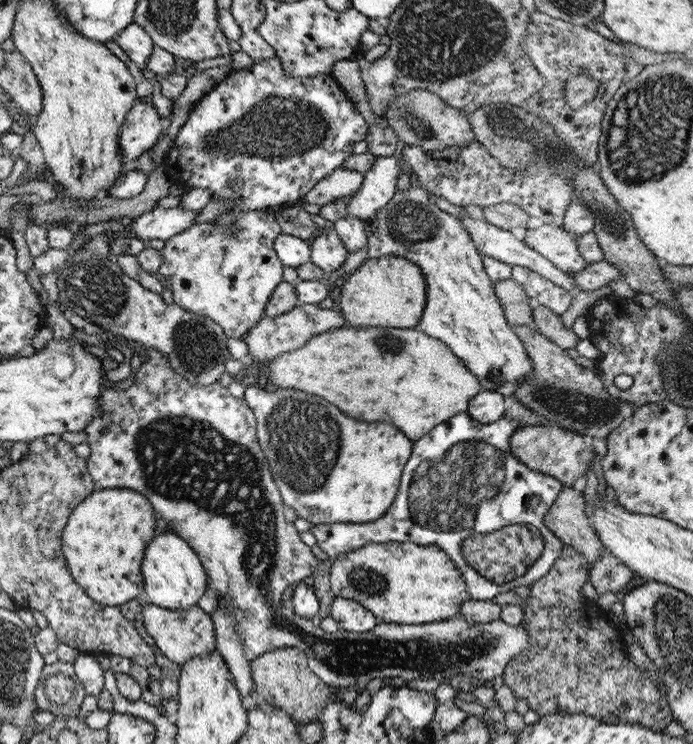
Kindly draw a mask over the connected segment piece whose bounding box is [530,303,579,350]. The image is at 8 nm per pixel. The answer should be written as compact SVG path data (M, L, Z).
M536 303L533 304L530 310L533 316L533 323L535 323L539 334L564 350L575 348L579 338L573 333L572 327L567 329L562 326L558 315L545 308L545 306Z

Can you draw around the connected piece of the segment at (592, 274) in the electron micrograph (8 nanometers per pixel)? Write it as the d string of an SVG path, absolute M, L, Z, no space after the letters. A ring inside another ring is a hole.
M605 260L587 262L581 272L573 272L573 274L567 275L571 275L575 279L575 288L577 290L580 289L585 292L601 288L601 286L607 286L615 278L624 277L619 269L613 267Z

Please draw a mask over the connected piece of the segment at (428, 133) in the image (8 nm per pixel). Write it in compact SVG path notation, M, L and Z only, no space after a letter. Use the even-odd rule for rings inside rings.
M409 90L397 98L381 119L382 123L392 128L396 140L404 144L421 146L421 150L443 150L449 146L467 146L475 140L467 116L455 108L446 106L433 92L427 90Z

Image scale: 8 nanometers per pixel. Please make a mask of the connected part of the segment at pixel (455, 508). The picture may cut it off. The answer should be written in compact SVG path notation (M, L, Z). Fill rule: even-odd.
M467 412L453 415L435 425L435 428L429 430L429 434L423 434L419 440L413 442L411 456L403 468L403 474L401 474L401 484L399 484L397 496L393 498L389 510L381 518L365 523L323 523L314 525L307 532L311 532L317 540L318 548L332 561L336 560L337 556L348 554L351 550L356 550L361 546L385 542L409 542L418 546L436 547L461 572L460 576L464 581L465 591L473 600L490 600L499 593L513 591L514 588L521 586L530 586L547 573L553 562L561 555L564 547L558 538L542 524L547 508L551 506L563 486L548 474L529 469L527 465L513 456L513 452L509 450L509 437L517 427L521 427L521 424L517 420L509 420L509 418L480 423L471 418ZM519 523L529 524L537 529L544 546L542 554L536 562L529 566L525 573L515 579L513 583L503 583L502 585L491 583L488 579L480 576L476 570L473 570L462 558L460 545L465 537L469 537L471 534L488 534L499 528Z

